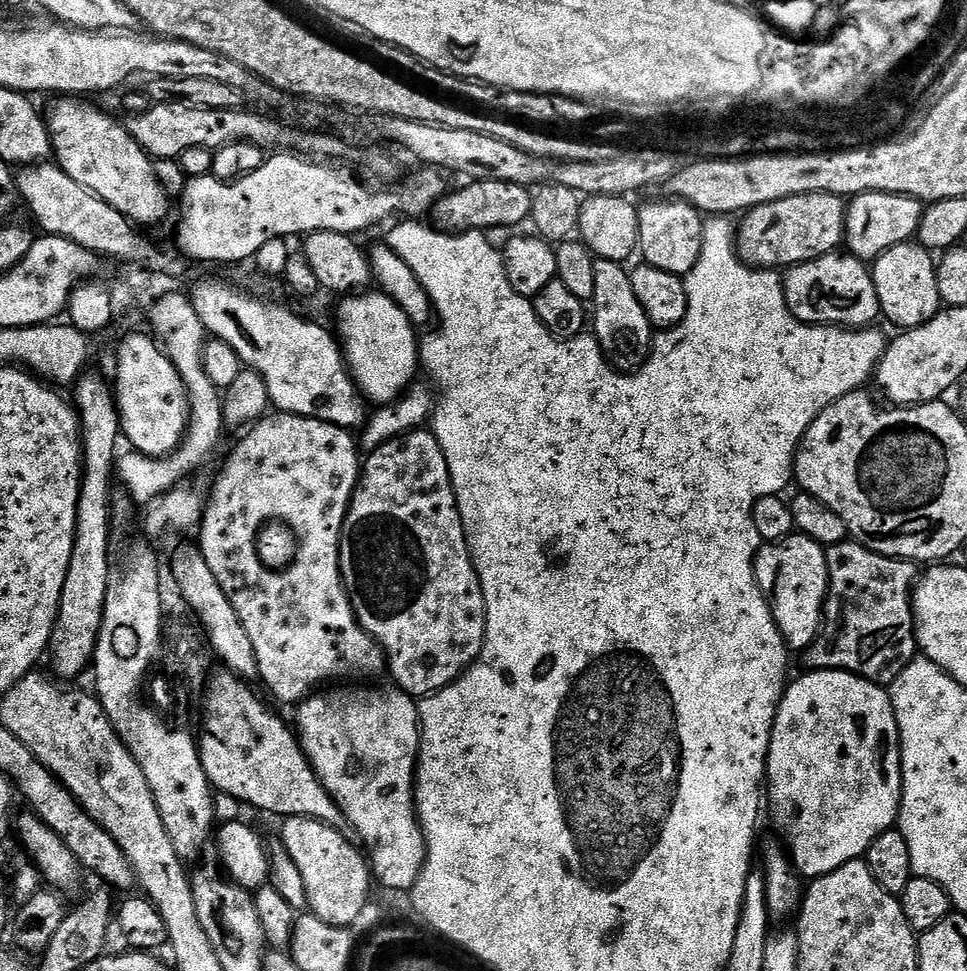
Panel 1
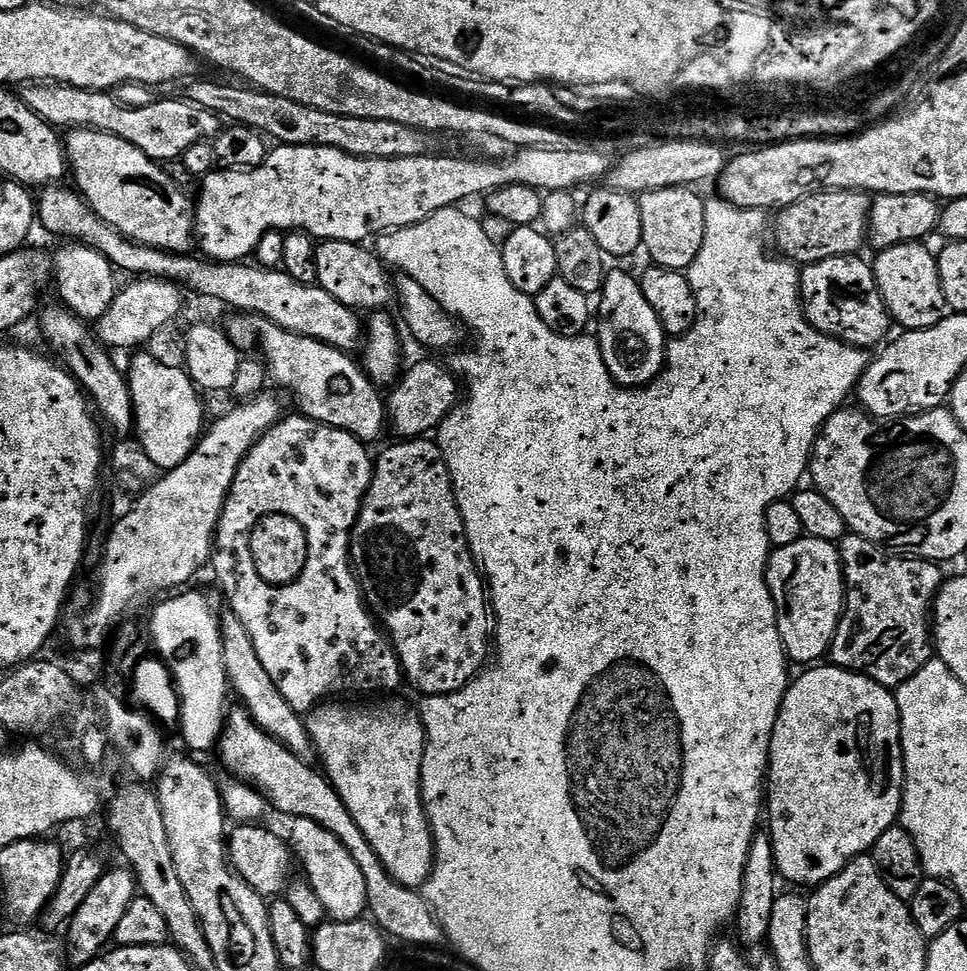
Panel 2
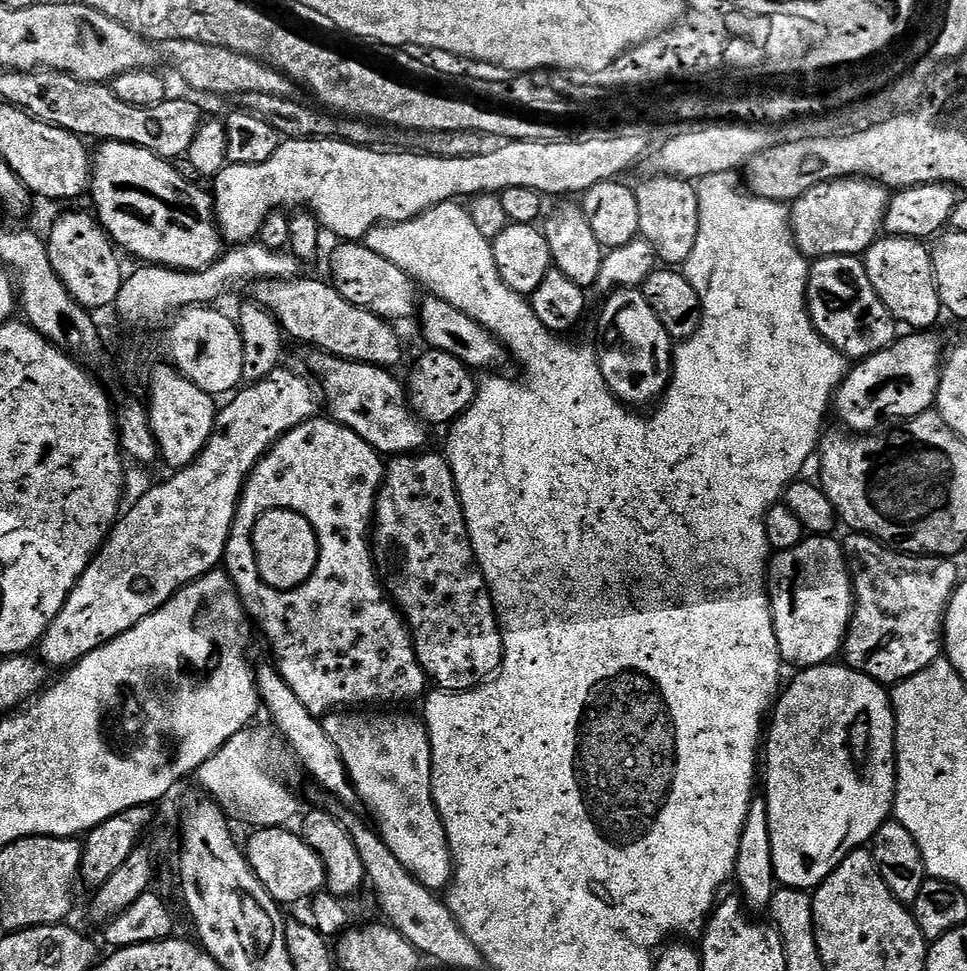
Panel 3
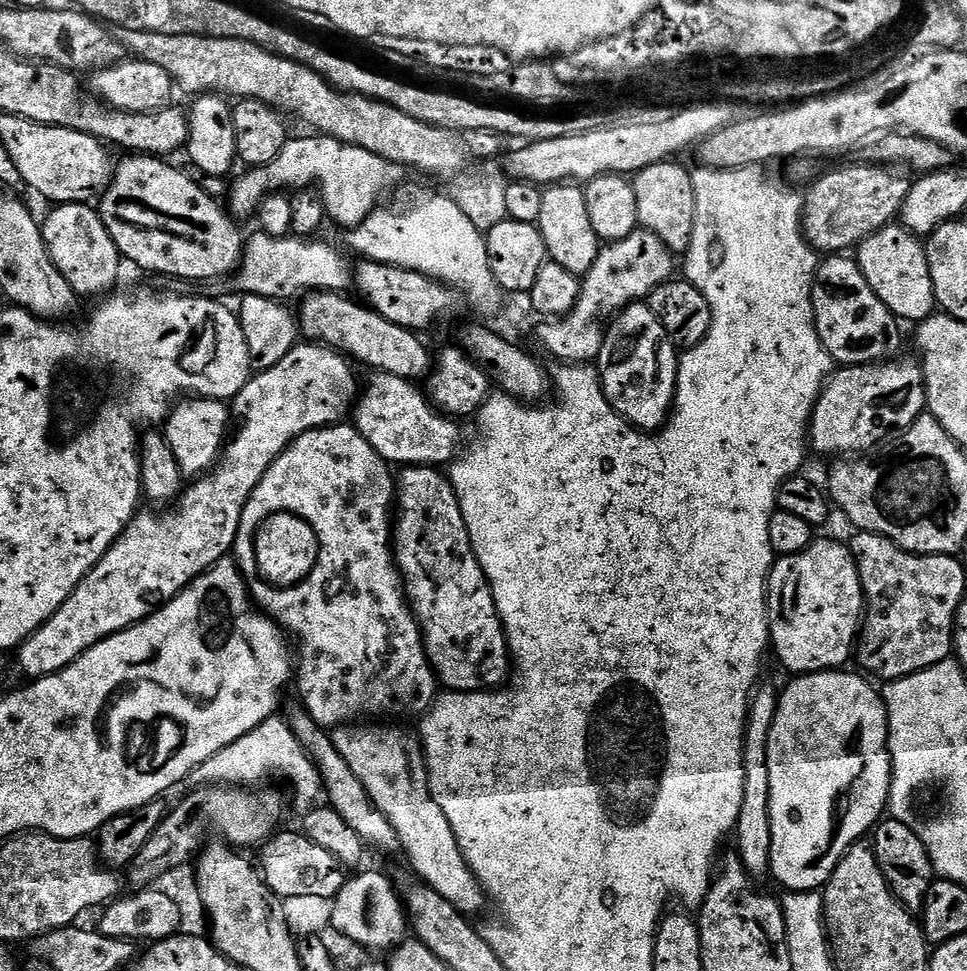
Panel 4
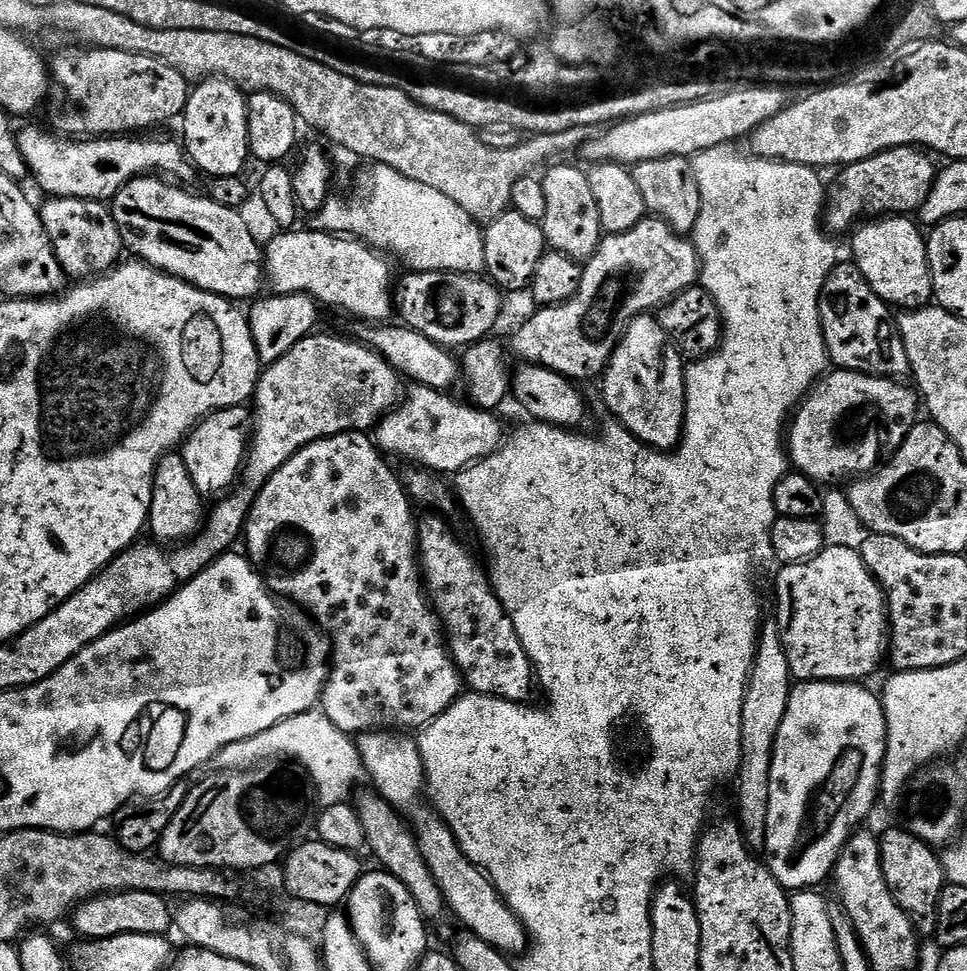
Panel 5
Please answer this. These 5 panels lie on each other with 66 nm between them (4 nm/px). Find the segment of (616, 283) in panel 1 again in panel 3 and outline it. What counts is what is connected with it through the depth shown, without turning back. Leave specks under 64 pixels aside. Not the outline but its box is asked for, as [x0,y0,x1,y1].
[598,287,674,406]

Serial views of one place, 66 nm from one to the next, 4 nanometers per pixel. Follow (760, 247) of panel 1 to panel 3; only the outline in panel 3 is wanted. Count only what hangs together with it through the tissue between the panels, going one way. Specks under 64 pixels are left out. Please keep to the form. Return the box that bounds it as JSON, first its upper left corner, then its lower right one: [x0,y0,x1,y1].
[789,177,890,262]

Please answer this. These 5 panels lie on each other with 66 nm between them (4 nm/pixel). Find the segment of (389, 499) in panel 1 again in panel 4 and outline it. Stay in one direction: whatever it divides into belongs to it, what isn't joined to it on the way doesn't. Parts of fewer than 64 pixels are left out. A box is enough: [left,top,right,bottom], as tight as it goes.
[392,466,510,692]

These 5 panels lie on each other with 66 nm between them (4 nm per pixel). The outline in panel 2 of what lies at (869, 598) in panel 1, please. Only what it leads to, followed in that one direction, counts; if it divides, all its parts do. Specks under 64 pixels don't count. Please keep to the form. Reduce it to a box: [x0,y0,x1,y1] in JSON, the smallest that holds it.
[831,534,942,690]

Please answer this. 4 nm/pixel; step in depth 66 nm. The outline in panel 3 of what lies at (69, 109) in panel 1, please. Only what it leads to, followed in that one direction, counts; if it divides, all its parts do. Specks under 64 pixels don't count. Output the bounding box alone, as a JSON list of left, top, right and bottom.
[91,140,222,272]

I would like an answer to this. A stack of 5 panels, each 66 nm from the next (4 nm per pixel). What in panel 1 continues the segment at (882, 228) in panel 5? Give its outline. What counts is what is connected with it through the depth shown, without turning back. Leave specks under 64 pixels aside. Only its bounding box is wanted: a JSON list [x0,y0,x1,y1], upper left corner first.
[870,242,942,330]

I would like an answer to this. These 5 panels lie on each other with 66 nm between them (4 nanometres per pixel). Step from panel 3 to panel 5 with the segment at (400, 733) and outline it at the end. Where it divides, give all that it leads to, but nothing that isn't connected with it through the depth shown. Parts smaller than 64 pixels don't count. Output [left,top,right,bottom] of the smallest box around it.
[355,730,530,953]

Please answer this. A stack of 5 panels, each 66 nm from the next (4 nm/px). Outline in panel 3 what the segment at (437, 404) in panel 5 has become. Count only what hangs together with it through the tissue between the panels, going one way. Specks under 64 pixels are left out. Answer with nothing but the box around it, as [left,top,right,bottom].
[308,351,428,457]

